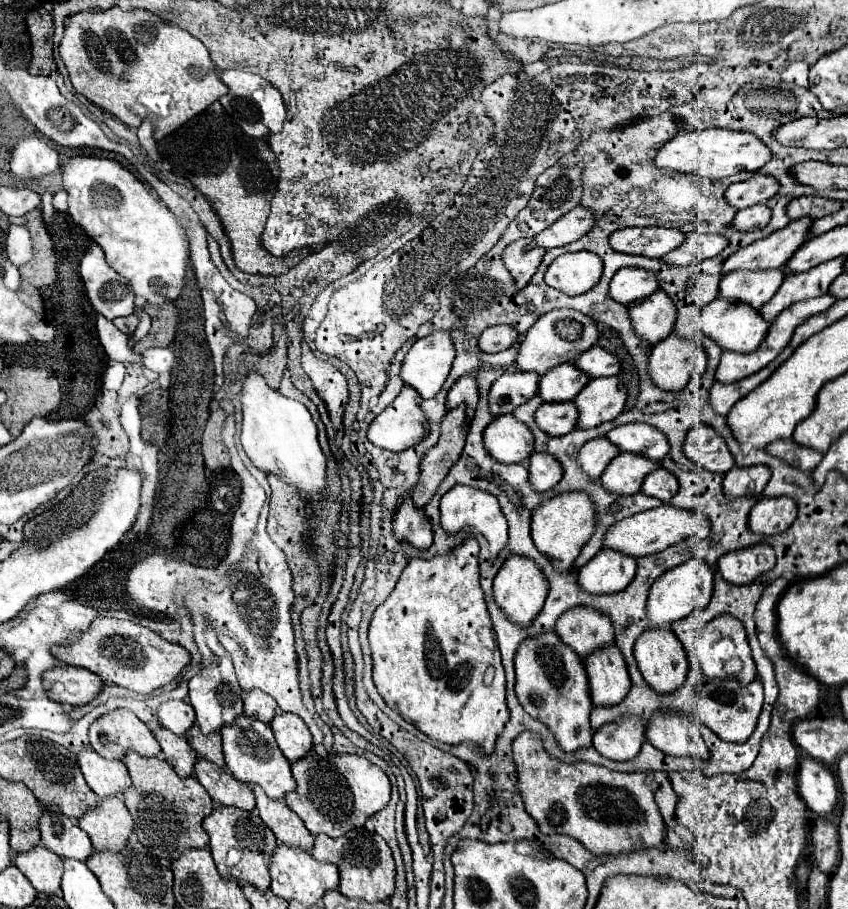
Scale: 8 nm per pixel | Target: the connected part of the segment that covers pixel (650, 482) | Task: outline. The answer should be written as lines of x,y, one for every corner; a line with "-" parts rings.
657,468
651,474
647,474
647,478
643,480
641,492
645,496
651,498
659,498
661,502
669,502
679,490
677,478
673,474
669,474
665,468

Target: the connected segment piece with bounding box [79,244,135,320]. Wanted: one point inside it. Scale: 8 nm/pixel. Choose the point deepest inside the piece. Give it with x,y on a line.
109,293

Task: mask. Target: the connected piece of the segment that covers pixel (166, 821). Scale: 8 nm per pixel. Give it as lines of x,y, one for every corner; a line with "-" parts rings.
131,750
125,754
125,766
133,784
123,792
123,800
133,816
133,830
147,850
161,858
175,860
185,848
205,848
209,844
201,822
211,814
213,800
195,776
181,778
163,758
145,758

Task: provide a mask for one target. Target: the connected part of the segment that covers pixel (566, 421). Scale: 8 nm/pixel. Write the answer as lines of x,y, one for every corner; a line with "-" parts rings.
563,402
563,404
541,404
535,412
537,426
547,436
565,436
575,428
575,404

